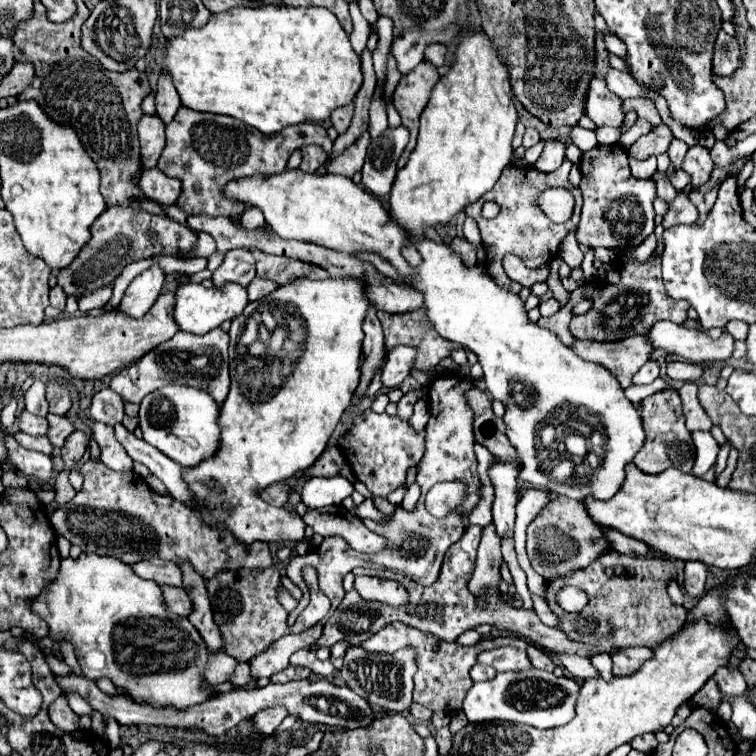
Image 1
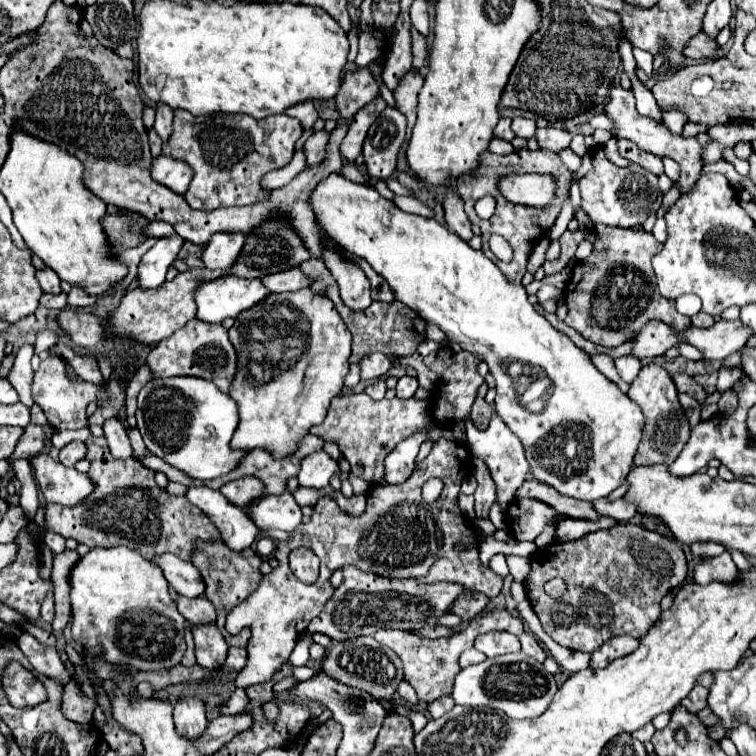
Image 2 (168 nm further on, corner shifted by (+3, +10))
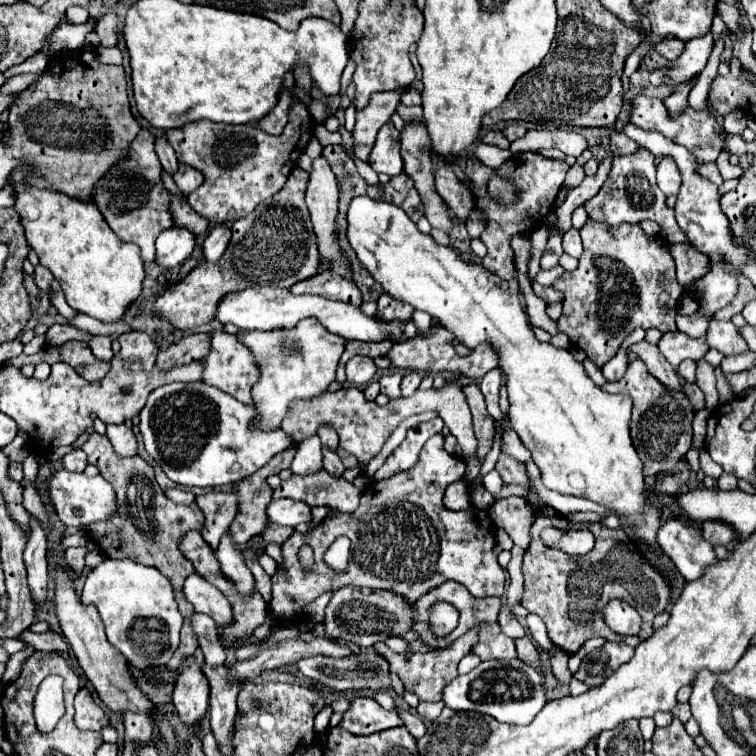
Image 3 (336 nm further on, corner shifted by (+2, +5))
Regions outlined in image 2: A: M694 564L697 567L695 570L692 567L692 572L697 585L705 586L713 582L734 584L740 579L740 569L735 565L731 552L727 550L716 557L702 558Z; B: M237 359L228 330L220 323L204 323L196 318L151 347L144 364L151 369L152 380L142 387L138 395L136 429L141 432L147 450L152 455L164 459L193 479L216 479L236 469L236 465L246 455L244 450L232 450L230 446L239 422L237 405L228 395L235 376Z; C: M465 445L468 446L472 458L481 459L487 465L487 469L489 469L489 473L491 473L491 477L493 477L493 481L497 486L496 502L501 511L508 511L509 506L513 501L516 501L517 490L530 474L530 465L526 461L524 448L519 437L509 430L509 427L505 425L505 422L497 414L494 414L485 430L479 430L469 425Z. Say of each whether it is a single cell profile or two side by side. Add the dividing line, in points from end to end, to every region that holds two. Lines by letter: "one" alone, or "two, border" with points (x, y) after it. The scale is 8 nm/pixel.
A: one
B: two, border (152, 379), (166, 379), (177, 375), (199, 376), (209, 380), (227, 394)
C: one

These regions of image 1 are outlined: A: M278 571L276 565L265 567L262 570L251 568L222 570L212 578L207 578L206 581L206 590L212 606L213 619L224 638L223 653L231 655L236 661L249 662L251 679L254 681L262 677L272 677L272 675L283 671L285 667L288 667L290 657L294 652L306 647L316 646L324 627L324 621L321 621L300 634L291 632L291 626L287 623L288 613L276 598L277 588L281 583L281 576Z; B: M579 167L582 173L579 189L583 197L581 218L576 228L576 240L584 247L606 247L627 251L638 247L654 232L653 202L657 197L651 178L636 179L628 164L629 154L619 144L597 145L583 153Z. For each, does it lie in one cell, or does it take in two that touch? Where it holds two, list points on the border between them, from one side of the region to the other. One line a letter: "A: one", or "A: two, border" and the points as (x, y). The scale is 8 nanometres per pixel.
A: two, border (290, 632), (281, 635), (266, 648), (254, 654), (249, 661)
B: one

